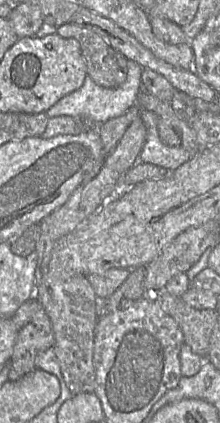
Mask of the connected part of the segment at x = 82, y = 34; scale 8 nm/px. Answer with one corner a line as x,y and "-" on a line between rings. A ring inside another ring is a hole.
71,22
58,27
56,33
80,43
87,74
97,85
115,88
125,82
128,59
113,49
101,35

